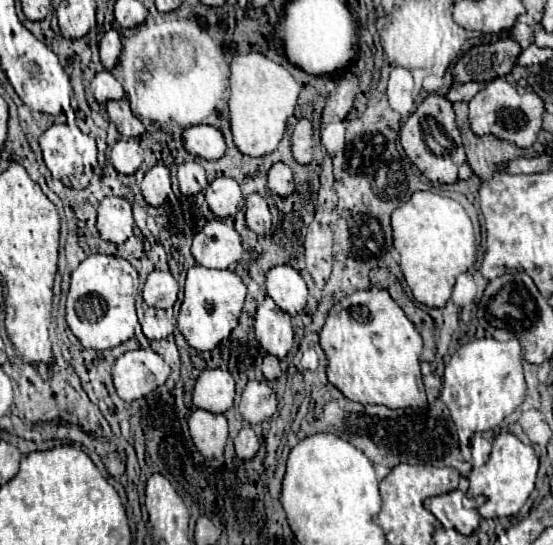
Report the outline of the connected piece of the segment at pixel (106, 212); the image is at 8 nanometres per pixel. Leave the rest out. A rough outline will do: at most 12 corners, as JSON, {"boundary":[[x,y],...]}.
{"boundary":[[106,197],[98,207],[104,241],[124,243],[134,229],[124,197]]}

